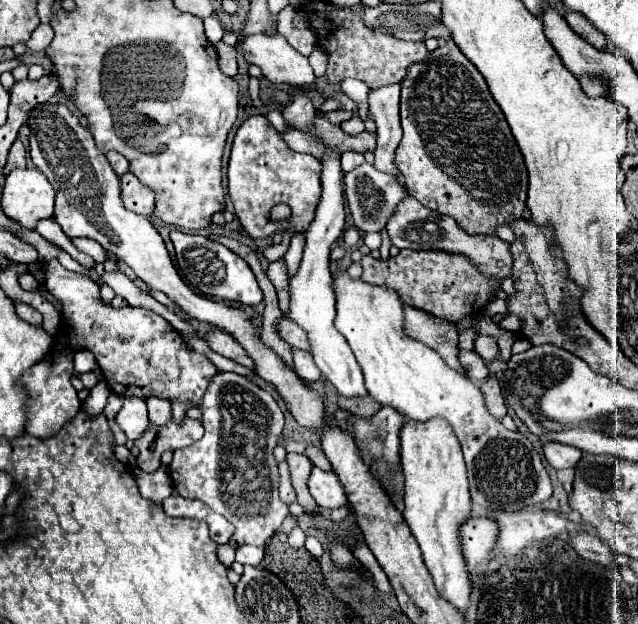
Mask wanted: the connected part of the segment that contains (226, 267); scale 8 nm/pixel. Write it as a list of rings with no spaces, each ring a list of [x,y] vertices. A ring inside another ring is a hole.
[[[171,231],[171,241],[175,245],[175,253],[177,253],[175,257],[177,257],[177,265],[183,277],[201,295],[211,297],[211,299],[221,299],[221,301],[235,301],[235,303],[251,305],[251,307],[263,301],[261,289],[249,265],[239,255],[223,247],[221,243],[215,243],[197,233],[181,233],[181,231]]]

